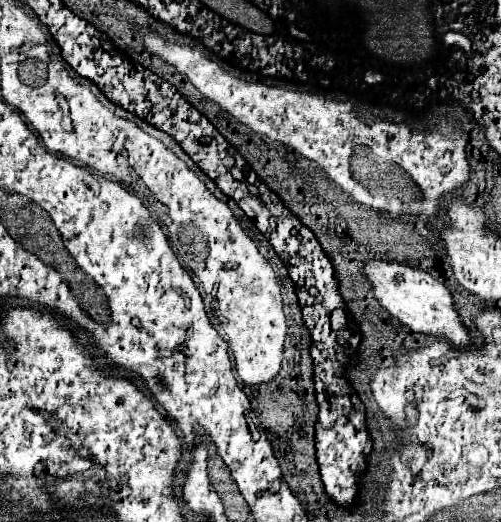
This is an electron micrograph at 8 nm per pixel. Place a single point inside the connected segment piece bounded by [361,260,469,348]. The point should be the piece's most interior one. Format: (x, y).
(413, 296)

